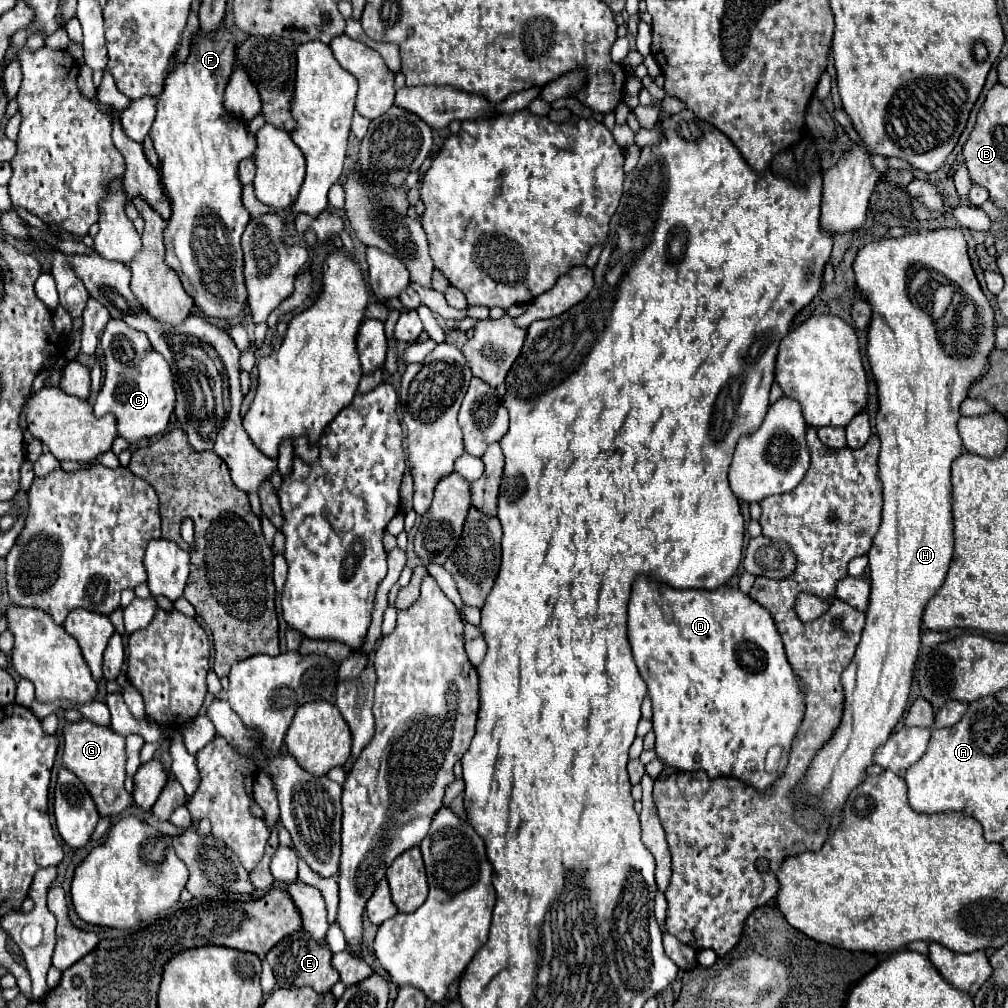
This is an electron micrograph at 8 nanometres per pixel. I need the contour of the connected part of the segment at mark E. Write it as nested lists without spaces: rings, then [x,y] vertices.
[[[300,930],[300,932],[294,932],[292,936],[286,936],[282,938],[268,954],[266,954],[266,960],[276,976],[276,986],[278,988],[298,988],[298,986],[310,986],[314,988],[316,992],[324,994],[328,992],[338,980],[340,980],[340,974],[338,970],[332,966],[332,952],[326,944],[326,940],[322,942],[316,942],[312,938],[310,932],[306,930]]]

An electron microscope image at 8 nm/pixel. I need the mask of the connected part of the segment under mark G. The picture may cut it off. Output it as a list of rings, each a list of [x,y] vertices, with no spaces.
[[[88,720],[66,724],[62,760],[64,760],[64,766],[68,770],[72,770],[84,782],[84,786],[88,788],[90,796],[96,802],[100,816],[112,818],[134,804],[132,795],[124,790],[124,778],[126,778],[124,736],[116,734],[112,728],[100,726],[100,724],[88,722]]]

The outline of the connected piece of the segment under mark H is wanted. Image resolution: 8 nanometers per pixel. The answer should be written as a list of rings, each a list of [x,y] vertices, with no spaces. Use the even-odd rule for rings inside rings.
[[[942,228],[942,230],[932,230],[932,232],[926,232],[926,234],[906,234],[906,236],[900,236],[900,238],[886,238],[886,240],[878,240],[878,242],[874,242],[874,244],[866,244],[866,246],[864,246],[864,248],[862,248],[862,250],[860,250],[860,252],[858,252],[858,256],[856,256],[856,260],[854,260],[854,274],[856,274],[856,284],[858,284],[858,288],[860,288],[860,290],[862,290],[862,292],[866,292],[866,298],[868,298],[868,304],[870,304],[870,306],[872,306],[872,312],[874,312],[874,316],[872,316],[872,322],[870,322],[870,328],[868,328],[868,360],[870,360],[870,366],[872,366],[872,374],[874,374],[874,378],[876,378],[876,384],[878,384],[878,396],[880,396],[880,410],[878,410],[878,418],[876,418],[876,430],[878,430],[878,438],[880,438],[880,442],[882,442],[882,448],[880,448],[880,464],[878,464],[878,468],[880,468],[880,480],[882,480],[882,486],[884,486],[884,508],[882,508],[882,522],[880,522],[880,530],[878,530],[878,534],[876,534],[876,536],[874,536],[874,540],[872,540],[872,548],[870,548],[870,550],[868,550],[868,560],[870,560],[870,564],[868,564],[868,568],[870,568],[870,580],[872,580],[872,594],[870,594],[870,604],[868,604],[868,612],[866,612],[866,626],[864,626],[864,632],[862,632],[862,640],[860,640],[860,644],[858,644],[858,648],[856,648],[856,654],[854,654],[854,658],[852,658],[852,662],[850,662],[850,666],[848,666],[848,668],[846,668],[846,670],[844,670],[844,674],[842,674],[842,686],[844,686],[844,696],[846,696],[846,700],[844,700],[844,702],[846,702],[846,706],[844,706],[844,714],[842,714],[842,722],[840,722],[840,726],[838,726],[838,730],[836,730],[836,732],[834,732],[834,736],[832,736],[832,738],[830,738],[830,742],[828,742],[828,744],[826,744],[826,748],[824,748],[824,750],[822,750],[822,752],[818,752],[818,754],[816,754],[816,756],[814,756],[814,760],[812,760],[812,764],[810,764],[810,768],[808,768],[808,774],[806,774],[806,778],[804,778],[804,782],[802,782],[802,784],[798,784],[798,786],[796,786],[796,792],[794,792],[794,796],[796,796],[796,798],[804,798],[804,800],[806,800],[806,802],[810,802],[810,800],[812,800],[812,802],[814,802],[814,804],[816,804],[816,806],[818,806],[818,810],[810,810],[810,808],[806,808],[806,806],[798,806],[798,808],[796,808],[796,820],[798,820],[798,824],[802,824],[802,826],[804,826],[804,828],[808,828],[808,830],[816,830],[816,828],[818,828],[818,826],[822,826],[822,824],[824,824],[824,820],[830,820],[830,826],[838,826],[838,822],[840,822],[840,812],[842,812],[842,804],[844,804],[844,802],[846,802],[846,798],[848,798],[848,794],[850,794],[850,792],[852,792],[852,788],[856,788],[856,786],[858,786],[858,784],[860,784],[860,782],[862,782],[862,778],[864,778],[864,776],[866,776],[866,768],[868,768],[868,766],[870,766],[870,764],[872,764],[872,754],[874,754],[874,750],[876,750],[876,748],[878,748],[878,746],[880,746],[880,744],[884,744],[884,740],[886,740],[886,738],[888,738],[888,736],[890,736],[890,732],[892,732],[892,730],[894,730],[894,726],[896,726],[896,724],[898,724],[898,720],[900,720],[900,718],[902,718],[902,714],[904,714],[904,708],[906,708],[906,700],[908,700],[908,694],[910,694],[910,682],[912,682],[912,668],[914,668],[914,664],[916,664],[916,656],[918,656],[918,650],[920,650],[920,626],[922,626],[922,612],[924,612],[924,608],[926,608],[926,604],[928,604],[928,602],[926,602],[926,600],[928,600],[928,598],[932,598],[932,596],[934,596],[934,592],[936,592],[936,590],[938,590],[938,588],[940,588],[940,584],[942,584],[942,582],[944,582],[944,578],[946,578],[946,572],[948,572],[948,564],[950,564],[950,560],[952,560],[952,548],[954,548],[954,544],[952,544],[952,528],[954,528],[954,526],[952,526],[952,500],[950,500],[950,498],[952,498],[952,496],[950,496],[950,464],[952,464],[952,462],[954,462],[954,460],[956,460],[956,458],[958,458],[958,456],[960,456],[960,454],[962,454],[962,452],[964,452],[964,446],[962,446],[962,438],[960,438],[960,434],[958,434],[958,426],[956,426],[956,424],[958,424],[958,418],[960,418],[960,404],[962,404],[962,402],[964,402],[964,400],[966,400],[966,398],[968,398],[968,390],[970,390],[970,386],[972,386],[972,384],[974,384],[974,382],[976,382],[976,380],[980,380],[980,378],[984,378],[984,376],[986,376],[986,372],[988,372],[988,366],[990,366],[990,360],[988,360],[988,356],[990,356],[990,352],[992,352],[992,350],[994,350],[994,340],[996,340],[996,338],[994,338],[994,332],[996,332],[996,328],[994,328],[994,310],[992,310],[992,306],[990,306],[990,300],[988,300],[988,298],[986,298],[986,296],[984,296],[984,292],[982,292],[982,288],[980,288],[980,284],[978,284],[978,280],[976,280],[976,274],[974,274],[974,270],[972,270],[972,266],[970,266],[970,258],[968,258],[968,250],[966,250],[966,240],[964,240],[964,236],[962,236],[962,232],[960,232],[960,230],[952,230],[952,228]],[[944,282],[946,282],[946,284],[952,284],[952,286],[960,286],[960,290],[958,290],[958,296],[960,296],[960,300],[962,300],[962,298],[964,298],[964,300],[968,300],[968,302],[972,302],[972,306],[976,306],[976,320],[972,320],[972,322],[968,322],[968,324],[966,324],[966,320],[952,320],[952,322],[950,322],[950,320],[934,320],[934,318],[932,318],[932,316],[930,316],[930,314],[928,314],[928,312],[926,312],[926,310],[924,310],[924,306],[922,306],[922,308],[920,308],[920,306],[918,306],[918,304],[932,304],[932,300],[934,300],[934,292],[936,292],[936,288],[938,288],[938,286],[940,286],[940,284],[944,284]]]

